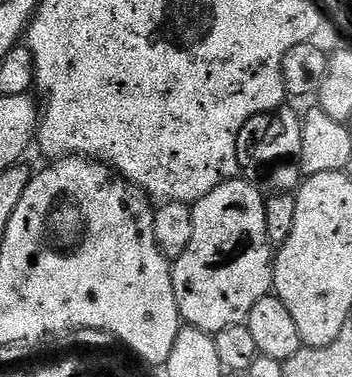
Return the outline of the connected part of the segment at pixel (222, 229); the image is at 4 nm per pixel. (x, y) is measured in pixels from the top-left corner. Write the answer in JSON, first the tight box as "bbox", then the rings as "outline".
{"bbox":[171,176,273,336],"outline":[[[236,176],[222,182],[209,196],[191,206],[193,237],[189,248],[174,259],[171,275],[173,292],[177,296],[179,317],[187,326],[214,336],[221,328],[233,328],[233,324],[246,323],[253,304],[273,290],[273,247],[267,239],[265,224],[265,194],[253,183]]]}

